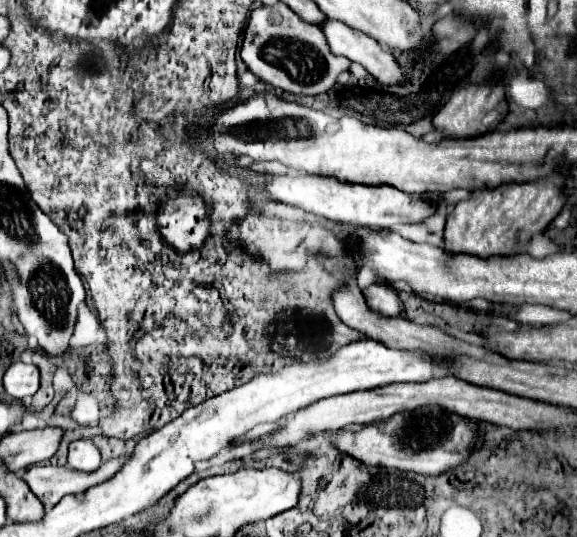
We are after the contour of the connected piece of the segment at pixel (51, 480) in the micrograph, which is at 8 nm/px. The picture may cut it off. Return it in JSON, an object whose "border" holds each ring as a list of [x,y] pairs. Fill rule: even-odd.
{"border":[[[114,458],[104,462],[100,470],[82,474],[78,470],[70,470],[68,466],[30,466],[22,472],[22,480],[30,486],[34,496],[44,504],[44,508],[54,508],[66,494],[82,494],[90,486],[112,478],[112,474],[126,462],[128,458]]]}

